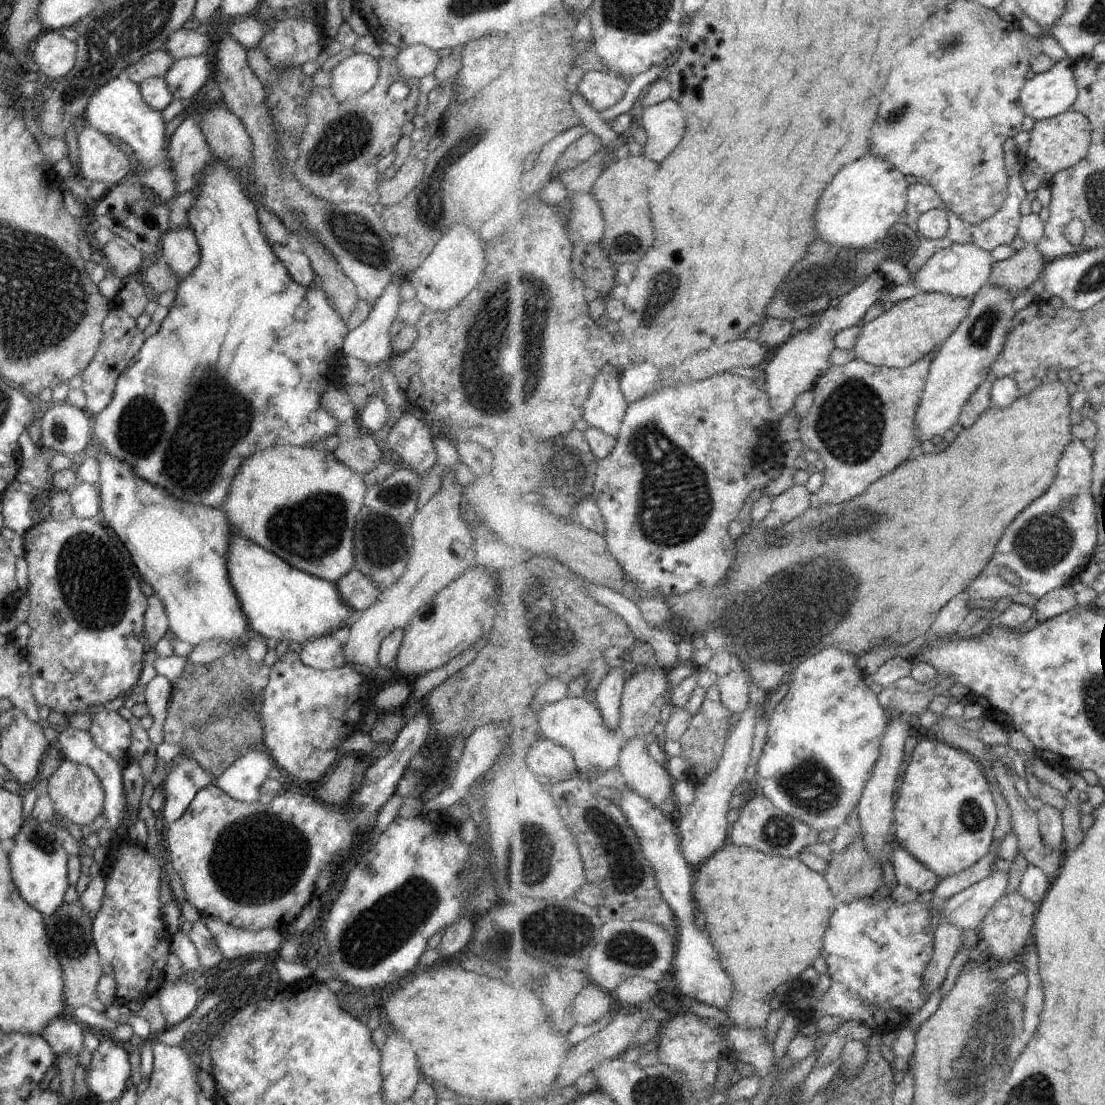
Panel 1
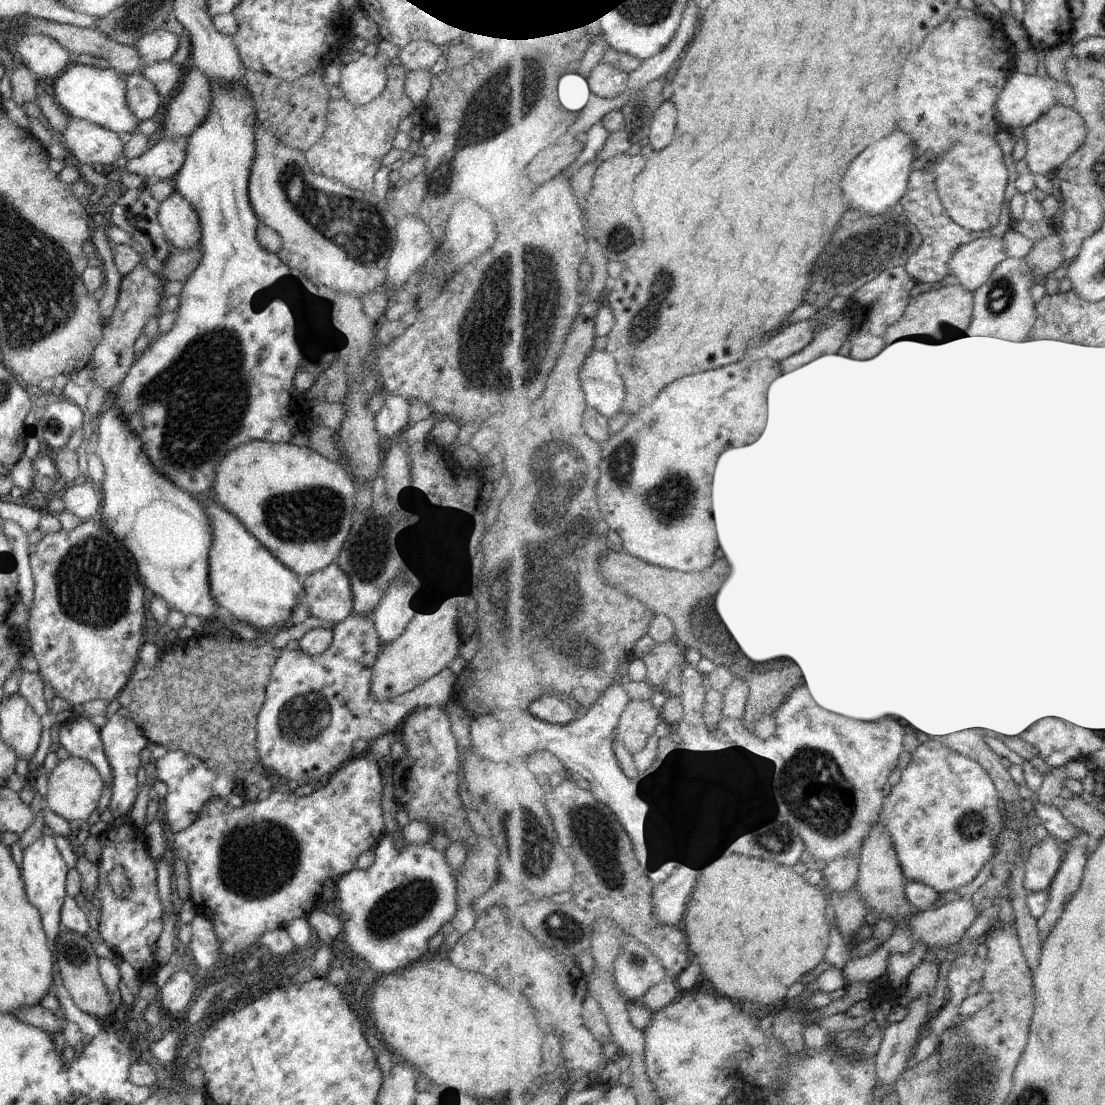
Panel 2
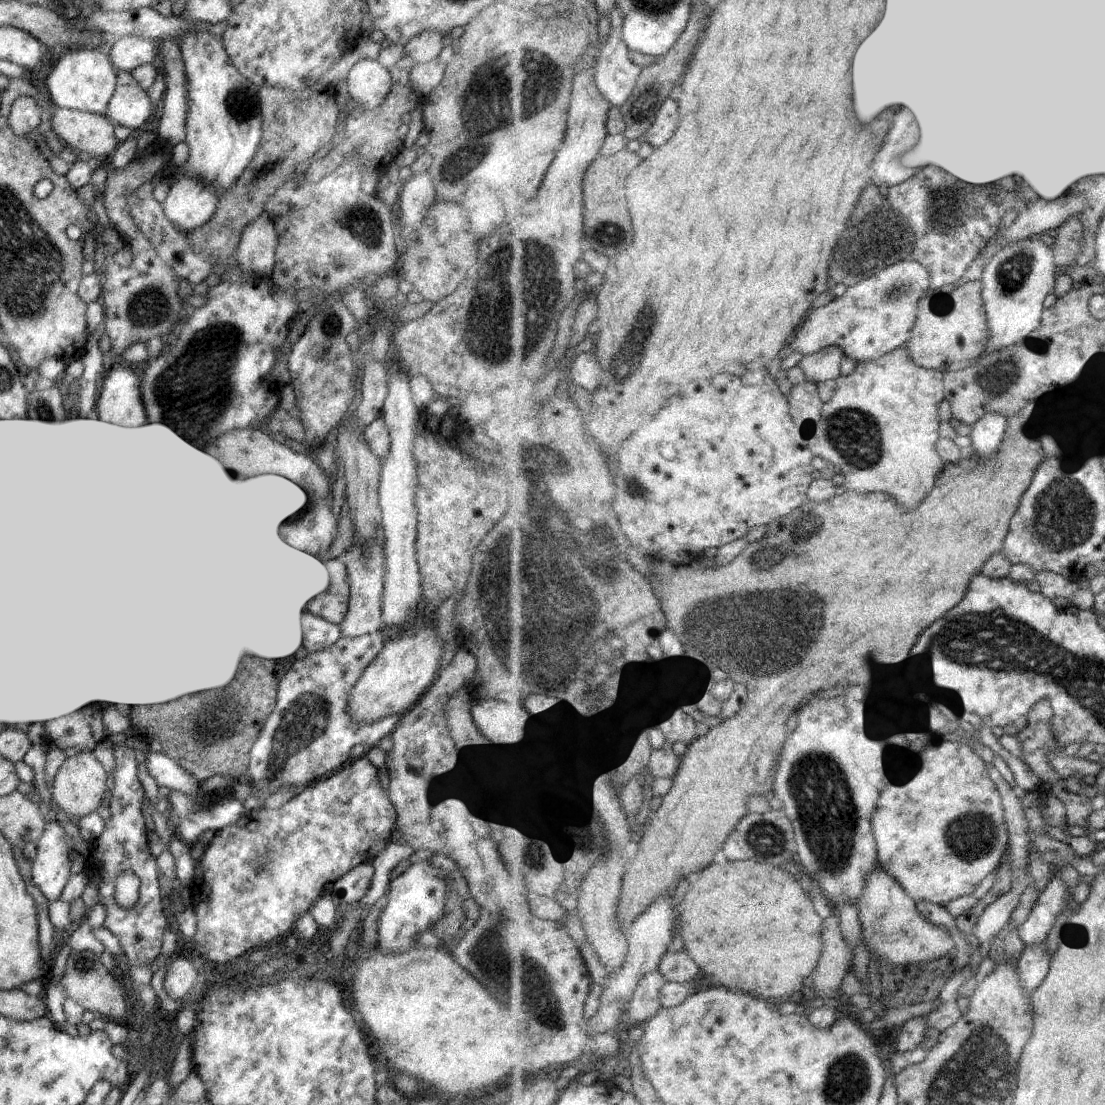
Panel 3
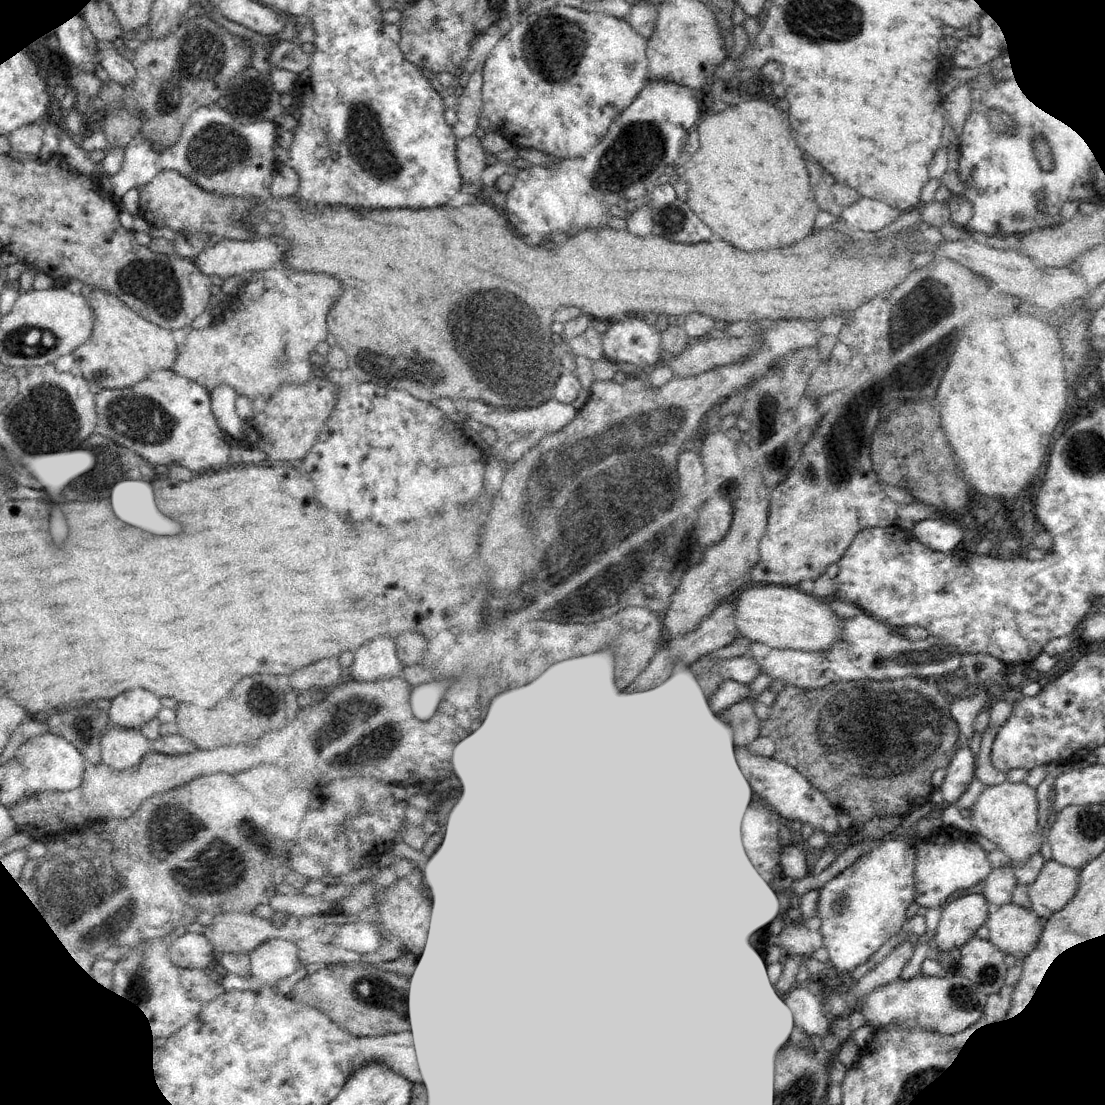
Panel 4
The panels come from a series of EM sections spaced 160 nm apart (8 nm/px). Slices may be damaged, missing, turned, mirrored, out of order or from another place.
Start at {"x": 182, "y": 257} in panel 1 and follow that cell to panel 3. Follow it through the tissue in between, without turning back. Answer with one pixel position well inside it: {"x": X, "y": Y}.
{"x": 190, "y": 202}

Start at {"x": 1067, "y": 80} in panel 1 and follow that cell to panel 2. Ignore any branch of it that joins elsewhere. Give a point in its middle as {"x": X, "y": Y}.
{"x": 1027, "y": 98}

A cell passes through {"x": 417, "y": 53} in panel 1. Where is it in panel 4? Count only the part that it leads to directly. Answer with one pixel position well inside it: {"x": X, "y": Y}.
{"x": 195, "y": 951}

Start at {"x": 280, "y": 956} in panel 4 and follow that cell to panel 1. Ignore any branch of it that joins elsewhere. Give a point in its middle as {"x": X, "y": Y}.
{"x": 357, "y": 74}

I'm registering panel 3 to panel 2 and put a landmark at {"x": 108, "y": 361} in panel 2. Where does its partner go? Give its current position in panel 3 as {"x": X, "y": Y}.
{"x": 108, "y": 361}

